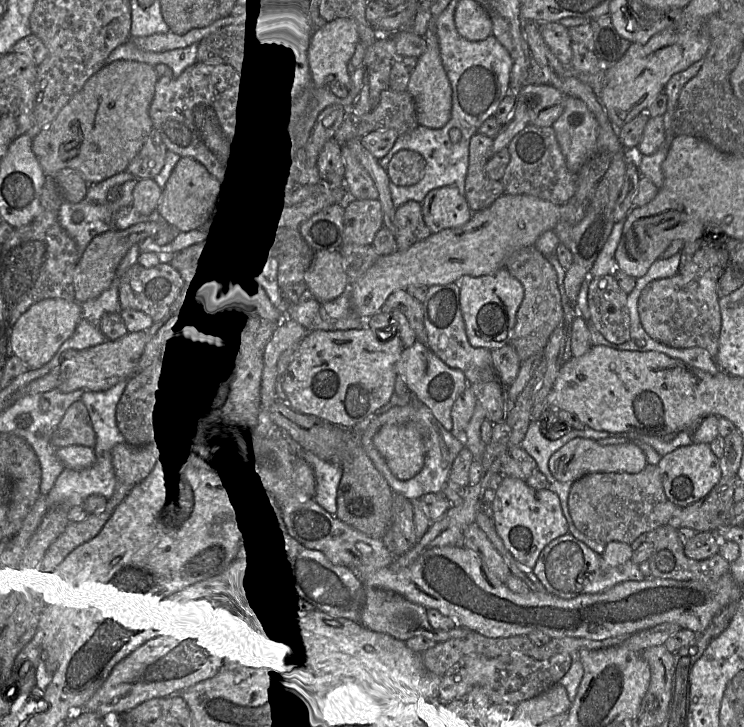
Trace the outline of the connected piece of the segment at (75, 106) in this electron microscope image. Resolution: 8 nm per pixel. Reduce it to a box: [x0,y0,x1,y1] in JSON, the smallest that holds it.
[32,60,158,183]

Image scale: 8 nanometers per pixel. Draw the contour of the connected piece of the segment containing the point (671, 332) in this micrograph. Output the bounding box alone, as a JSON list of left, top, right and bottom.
[638,237,728,358]

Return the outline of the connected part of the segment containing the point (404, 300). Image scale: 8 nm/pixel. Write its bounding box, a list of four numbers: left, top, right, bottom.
[380,290,426,344]

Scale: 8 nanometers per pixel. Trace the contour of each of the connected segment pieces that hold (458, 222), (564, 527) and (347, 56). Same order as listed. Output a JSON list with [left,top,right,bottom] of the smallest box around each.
[[421,186,473,234],[487,476,569,570],[308,18,359,88]]

